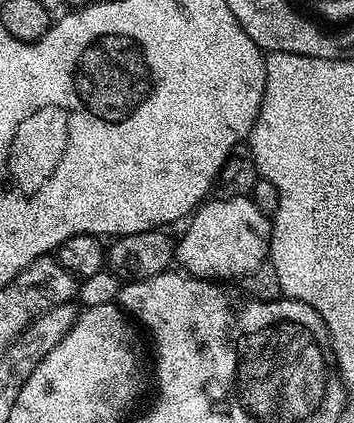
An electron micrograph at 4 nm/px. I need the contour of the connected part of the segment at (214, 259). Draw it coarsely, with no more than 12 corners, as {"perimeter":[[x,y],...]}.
{"perimeter":[[249,197],[195,208],[175,259],[197,279],[268,262],[272,220]]}

